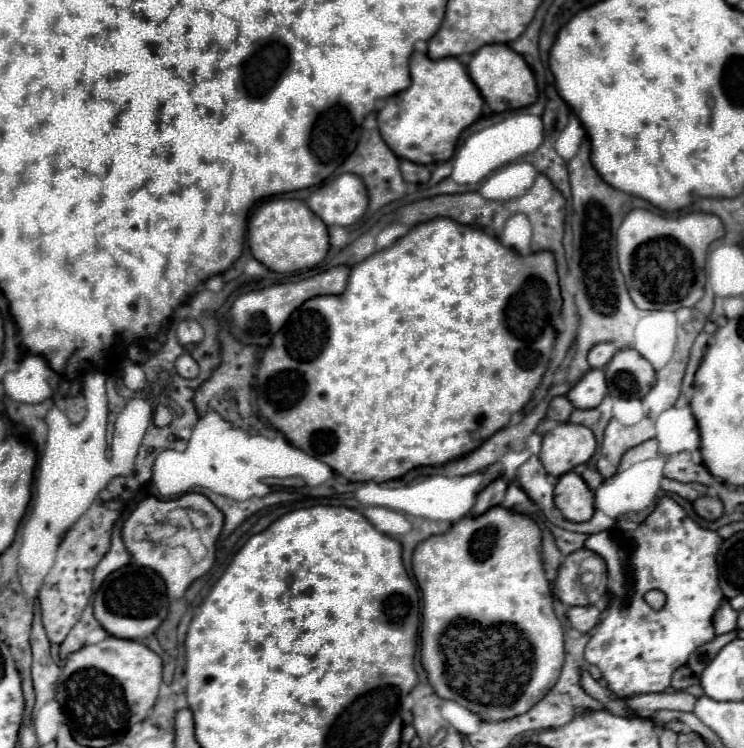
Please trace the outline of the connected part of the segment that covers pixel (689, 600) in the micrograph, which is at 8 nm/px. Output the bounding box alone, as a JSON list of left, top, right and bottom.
[584,497,724,699]

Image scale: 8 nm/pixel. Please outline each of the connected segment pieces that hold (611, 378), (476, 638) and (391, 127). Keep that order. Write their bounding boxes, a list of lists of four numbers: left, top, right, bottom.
[[604,349,656,399],[412,507,564,721],[378,51,484,165]]

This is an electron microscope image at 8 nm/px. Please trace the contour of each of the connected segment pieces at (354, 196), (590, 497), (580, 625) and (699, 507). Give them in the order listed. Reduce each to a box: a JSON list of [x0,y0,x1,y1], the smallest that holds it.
[[306,173,368,225],[554,471,594,521],[568,605,600,633],[692,495,722,519]]

